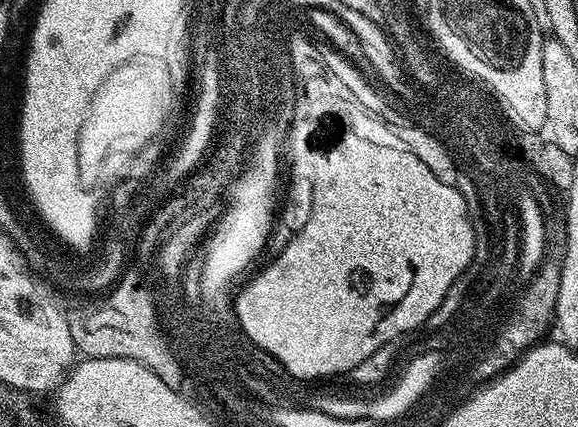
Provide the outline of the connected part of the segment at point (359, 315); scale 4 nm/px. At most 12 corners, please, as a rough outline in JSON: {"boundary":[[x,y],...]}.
{"boundary":[[347,138],[237,295],[320,380],[415,331],[471,264],[464,196]]}

